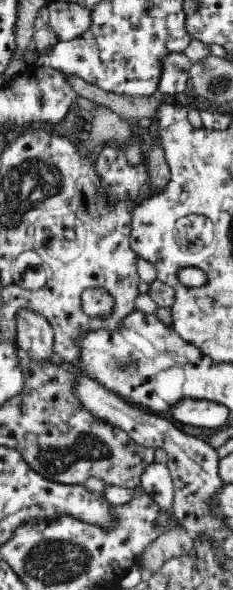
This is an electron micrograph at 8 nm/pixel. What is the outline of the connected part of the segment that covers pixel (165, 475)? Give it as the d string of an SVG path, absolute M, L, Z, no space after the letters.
M153 462L145 467L139 488L154 498L164 510L172 510L174 486L168 466L165 463Z

